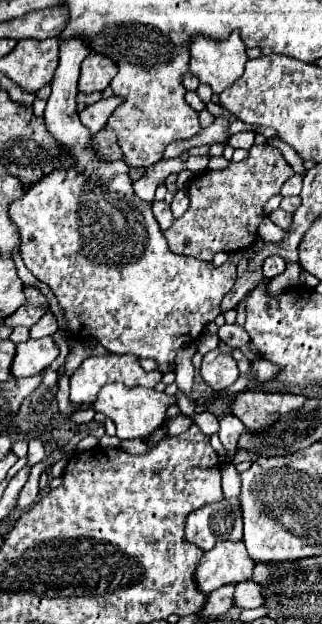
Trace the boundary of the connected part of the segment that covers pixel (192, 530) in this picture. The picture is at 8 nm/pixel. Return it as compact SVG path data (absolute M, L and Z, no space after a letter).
M222 499L220 503L204 505L192 511L186 521L186 539L208 551L216 541L242 539L242 517L238 499Z

